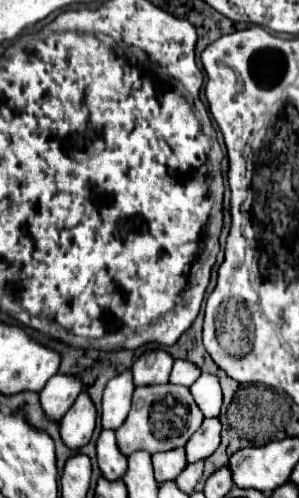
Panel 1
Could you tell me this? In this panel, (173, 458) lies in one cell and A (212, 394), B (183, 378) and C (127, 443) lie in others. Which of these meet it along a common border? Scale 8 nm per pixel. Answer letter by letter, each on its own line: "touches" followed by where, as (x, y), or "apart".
A: apart
B: apart
C: touches (167, 451)

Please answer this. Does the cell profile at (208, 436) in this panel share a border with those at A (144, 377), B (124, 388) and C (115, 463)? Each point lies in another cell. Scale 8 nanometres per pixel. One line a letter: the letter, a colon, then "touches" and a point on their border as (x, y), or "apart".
A: apart
B: apart
C: apart

